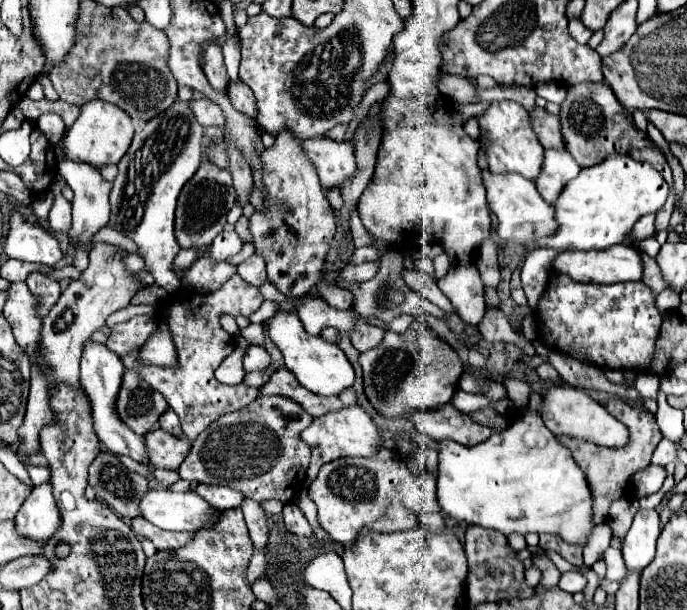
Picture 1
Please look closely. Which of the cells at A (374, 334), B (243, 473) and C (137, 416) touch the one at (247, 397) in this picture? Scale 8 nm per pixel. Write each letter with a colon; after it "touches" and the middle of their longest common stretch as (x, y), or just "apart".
A: apart
B: touches (222, 415)
C: touches (152, 387)

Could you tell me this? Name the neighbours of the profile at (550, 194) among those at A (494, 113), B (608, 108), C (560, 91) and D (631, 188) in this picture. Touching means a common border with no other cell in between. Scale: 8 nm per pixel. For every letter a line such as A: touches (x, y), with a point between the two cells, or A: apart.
A: touches (542, 165)
B: touches (574, 158)
C: apart
D: touches (565, 185)

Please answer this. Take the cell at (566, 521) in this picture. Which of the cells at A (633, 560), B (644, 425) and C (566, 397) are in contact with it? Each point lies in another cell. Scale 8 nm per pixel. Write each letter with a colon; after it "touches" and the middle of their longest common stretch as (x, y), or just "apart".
A: apart
B: touches (583, 474)
C: touches (545, 425)

